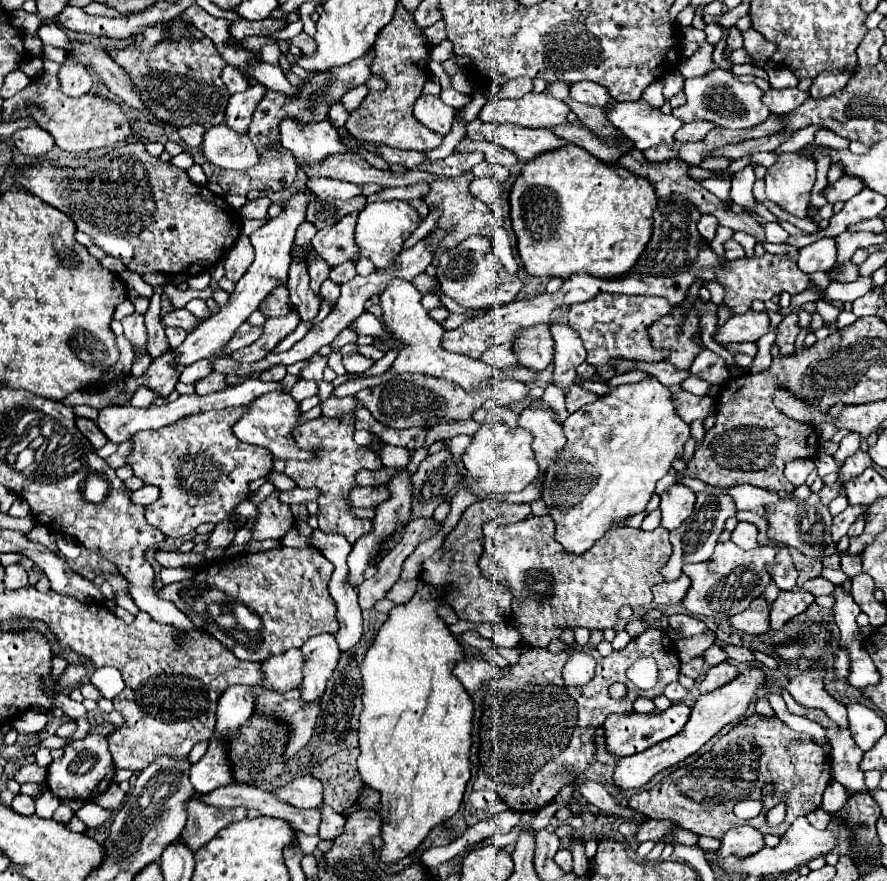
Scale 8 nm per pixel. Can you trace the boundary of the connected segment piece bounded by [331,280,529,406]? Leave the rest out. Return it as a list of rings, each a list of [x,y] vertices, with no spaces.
[[[393,280],[387,290],[381,294],[381,308],[383,308],[383,320],[385,320],[385,326],[389,328],[389,332],[393,336],[399,338],[399,342],[403,342],[405,346],[399,348],[399,356],[397,360],[393,362],[391,370],[381,374],[381,376],[372,376],[363,379],[351,380],[351,382],[345,382],[345,384],[339,384],[333,388],[331,396],[353,396],[357,394],[361,388],[368,388],[379,384],[385,384],[387,380],[390,380],[395,374],[403,374],[403,372],[419,372],[419,374],[431,374],[431,376],[437,376],[437,378],[447,378],[451,382],[457,382],[459,386],[465,386],[465,390],[471,390],[471,388],[479,388],[479,386],[489,386],[493,388],[495,392],[495,400],[501,404],[501,406],[509,406],[511,402],[517,402],[517,400],[523,400],[527,398],[527,392],[529,388],[523,386],[521,382],[515,382],[515,380],[503,380],[501,374],[487,366],[483,360],[473,360],[473,358],[467,358],[463,354],[451,354],[447,350],[443,350],[439,346],[439,338],[443,336],[443,328],[441,324],[437,324],[435,320],[429,318],[427,310],[421,306],[421,294],[419,290],[411,284],[411,282],[405,282],[405,280]]]

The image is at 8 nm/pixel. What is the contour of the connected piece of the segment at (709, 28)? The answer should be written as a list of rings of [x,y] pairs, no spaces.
[[[707,22],[703,32],[705,32],[705,40],[709,44],[717,44],[721,40],[721,36],[723,36],[723,28],[719,24],[715,24],[715,22]]]

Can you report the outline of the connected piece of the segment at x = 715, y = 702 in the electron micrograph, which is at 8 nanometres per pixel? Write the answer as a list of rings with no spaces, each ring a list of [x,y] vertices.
[[[753,666],[749,670],[745,670],[743,674],[739,674],[733,682],[729,682],[727,686],[719,688],[719,690],[713,690],[713,694],[705,694],[701,696],[693,710],[691,710],[691,716],[689,716],[689,722],[685,724],[685,728],[677,734],[677,736],[671,736],[667,738],[667,742],[659,742],[651,748],[647,748],[645,752],[639,752],[639,754],[633,754],[631,758],[621,758],[613,770],[613,784],[619,788],[619,790],[631,790],[631,788],[641,788],[645,786],[655,774],[659,774],[661,770],[665,768],[671,768],[675,766],[677,762],[685,760],[687,756],[695,754],[705,742],[709,742],[721,728],[725,728],[727,724],[737,724],[745,712],[747,712],[747,706],[749,702],[755,702],[755,690],[761,690],[765,688],[765,676],[763,676],[763,670],[759,666]]]

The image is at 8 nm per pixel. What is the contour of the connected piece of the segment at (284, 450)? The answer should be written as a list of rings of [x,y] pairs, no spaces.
[[[267,392],[255,398],[251,404],[247,404],[247,412],[235,422],[233,434],[247,444],[267,448],[275,458],[281,458],[281,460],[299,458],[299,456],[303,456],[303,460],[311,460],[311,452],[299,450],[291,436],[291,430],[297,426],[297,420],[299,420],[297,406],[299,402],[295,402],[287,392]]]

